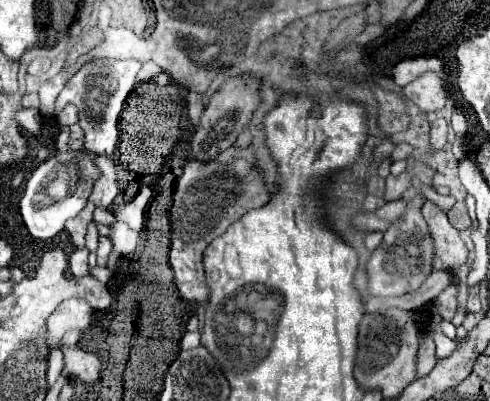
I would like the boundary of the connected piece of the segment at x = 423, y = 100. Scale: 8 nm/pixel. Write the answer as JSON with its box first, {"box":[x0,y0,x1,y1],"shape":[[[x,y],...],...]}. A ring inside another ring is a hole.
{"box":[402,72,448,112],"shape":[[[426,72],[426,74],[418,76],[410,84],[406,84],[402,90],[404,90],[406,98],[412,100],[422,112],[442,110],[448,100],[442,80],[434,72]]]}

